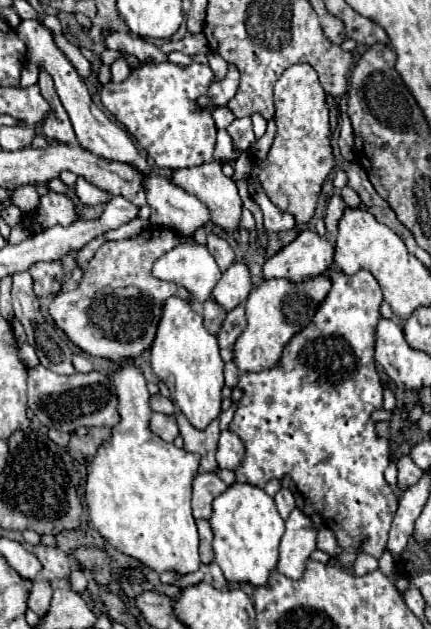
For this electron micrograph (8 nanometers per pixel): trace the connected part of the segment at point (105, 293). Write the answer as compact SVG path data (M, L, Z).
M153 225L133 239L107 241L87 263L77 289L61 291L53 297L49 303L51 319L81 351L93 357L105 357L111 361L129 357L137 359L155 339L165 299L191 297L187 289L151 275L153 263L163 255L163 249L173 249L179 241L181 237L171 229L159 229Z

